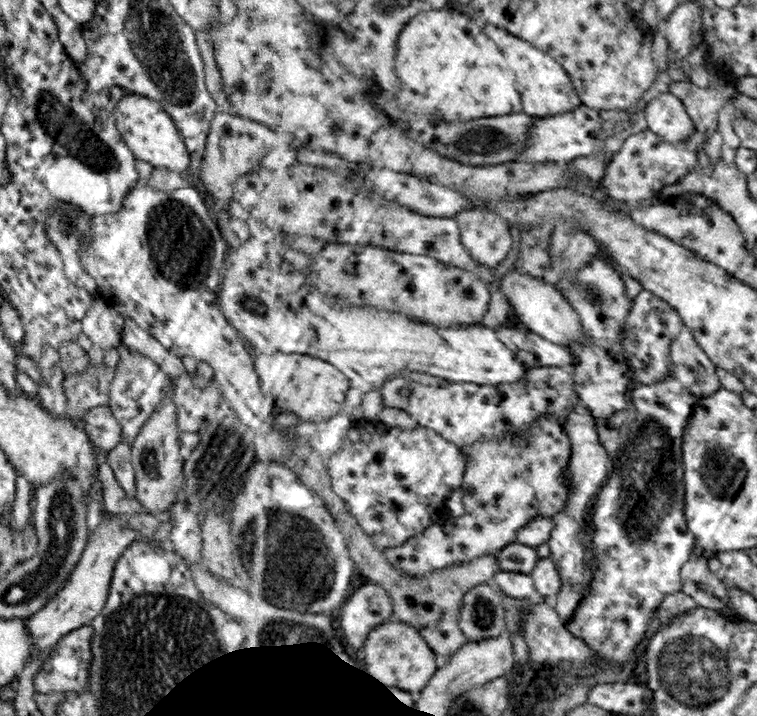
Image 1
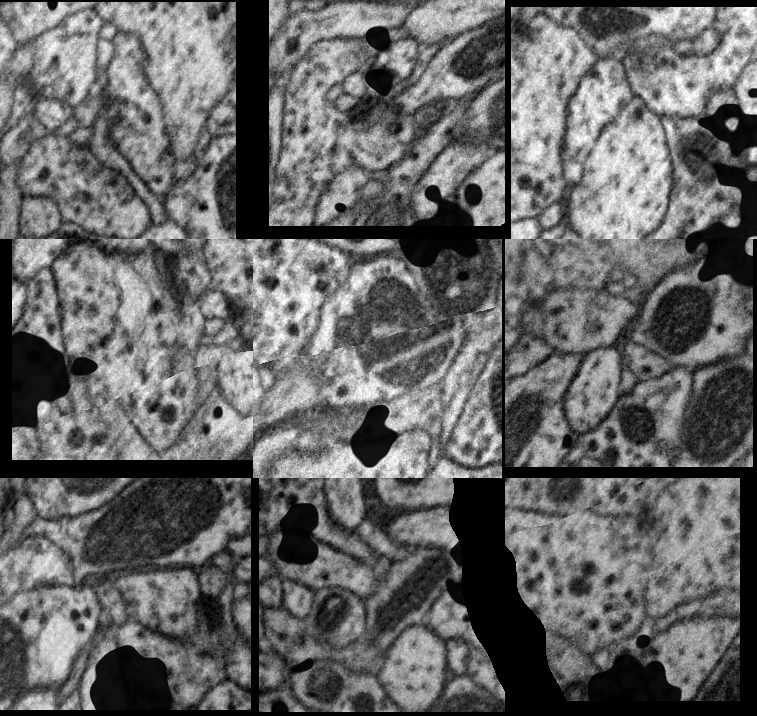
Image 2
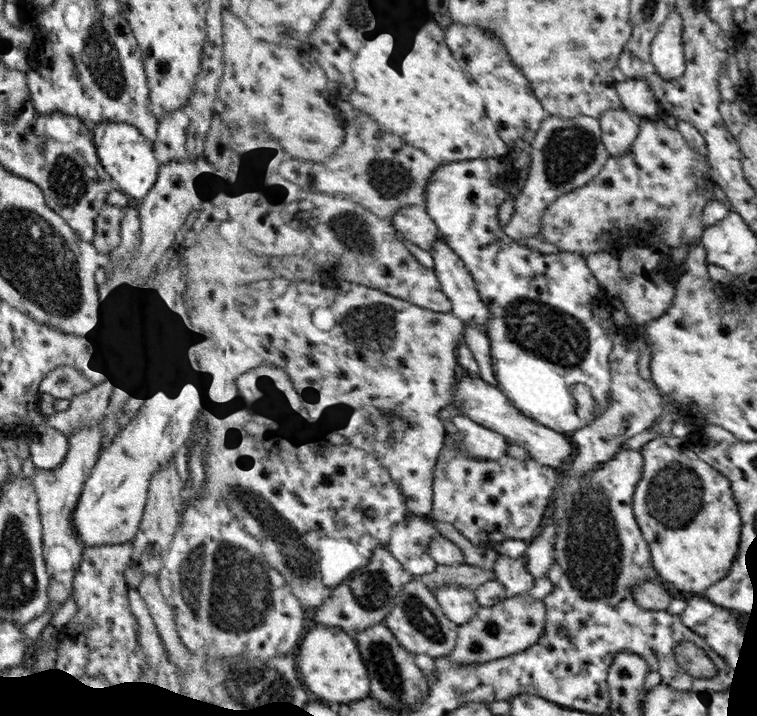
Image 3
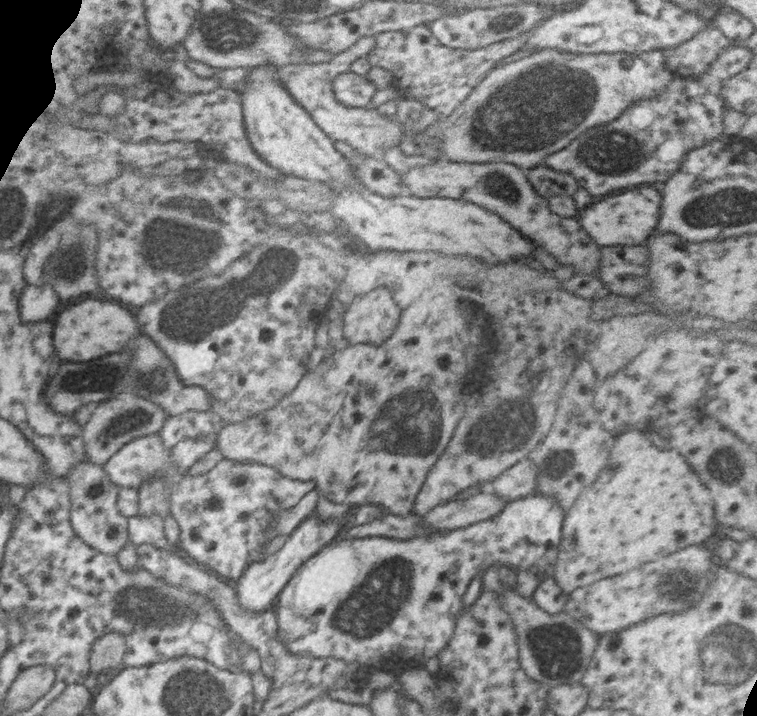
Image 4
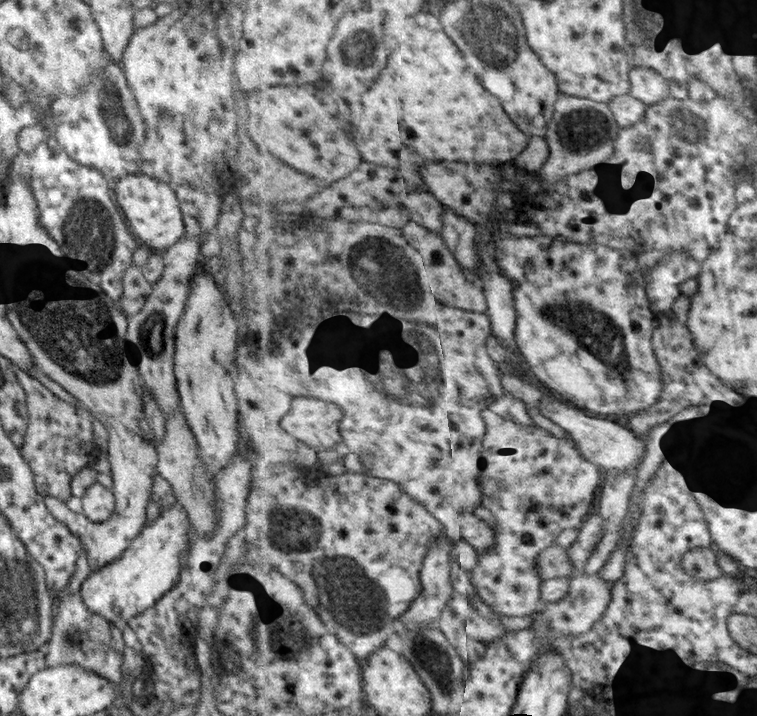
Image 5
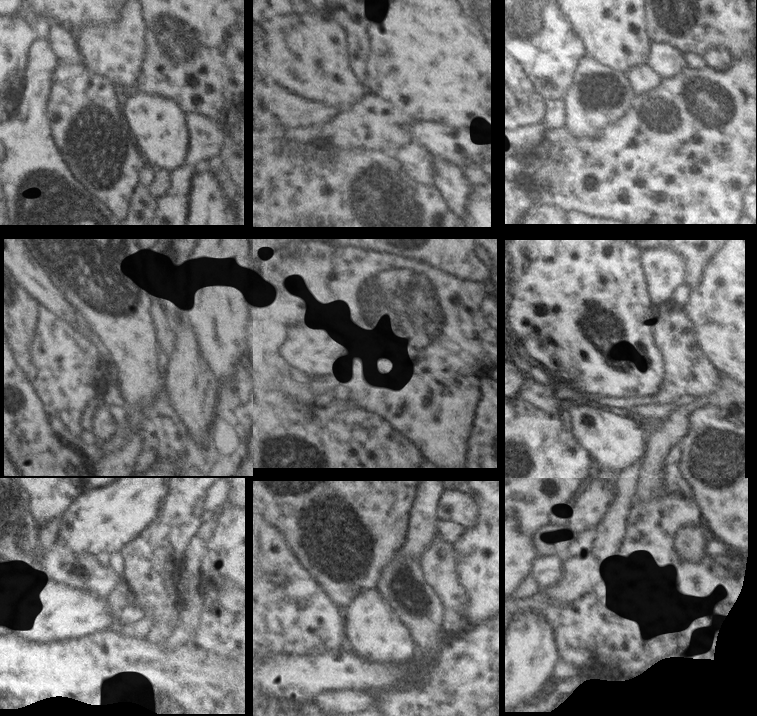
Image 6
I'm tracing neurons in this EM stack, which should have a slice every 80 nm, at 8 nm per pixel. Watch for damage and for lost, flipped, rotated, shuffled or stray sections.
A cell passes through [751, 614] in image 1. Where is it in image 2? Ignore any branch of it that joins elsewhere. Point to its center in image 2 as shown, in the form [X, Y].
[195, 496]

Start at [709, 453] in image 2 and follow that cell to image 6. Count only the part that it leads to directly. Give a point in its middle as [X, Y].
[93, 258]

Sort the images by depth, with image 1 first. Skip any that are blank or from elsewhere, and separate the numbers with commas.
1, 2, 3, 4, 5, 6

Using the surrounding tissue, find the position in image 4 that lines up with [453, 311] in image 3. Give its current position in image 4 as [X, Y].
[415, 510]

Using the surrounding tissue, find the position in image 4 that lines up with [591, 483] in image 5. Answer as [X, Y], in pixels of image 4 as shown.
[218, 567]

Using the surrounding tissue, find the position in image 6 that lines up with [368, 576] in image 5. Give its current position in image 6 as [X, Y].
[358, 522]

